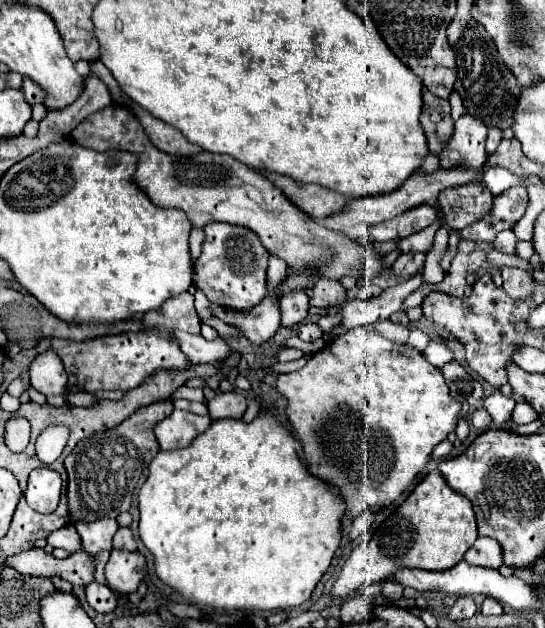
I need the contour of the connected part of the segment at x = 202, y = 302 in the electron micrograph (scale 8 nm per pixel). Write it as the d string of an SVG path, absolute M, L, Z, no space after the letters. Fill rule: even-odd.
M197 289L197 293L195 293L195 309L197 309L197 313L199 313L199 317L201 319L207 319L207 317L211 317L211 313L207 311L207 307L211 305L211 301L203 295L203 291L199 291Z

